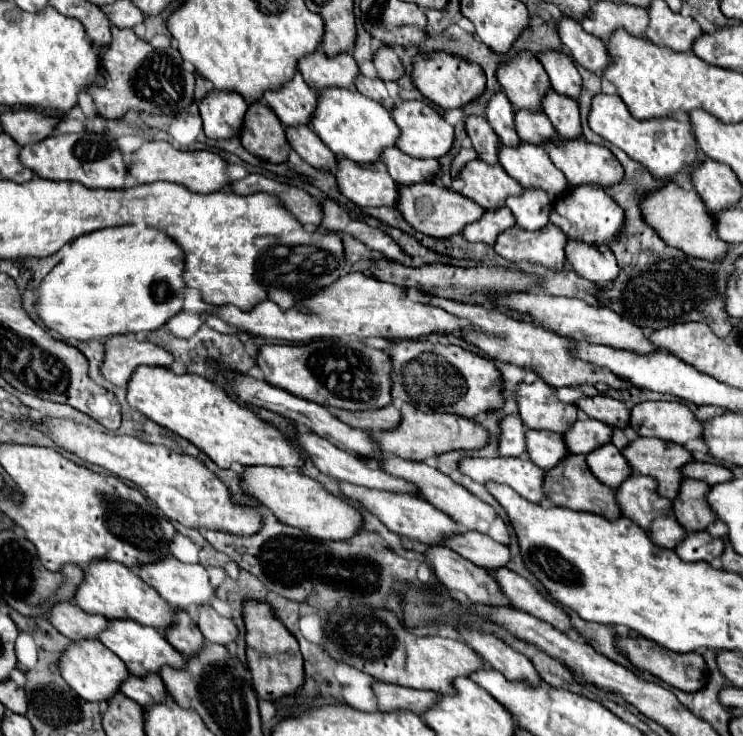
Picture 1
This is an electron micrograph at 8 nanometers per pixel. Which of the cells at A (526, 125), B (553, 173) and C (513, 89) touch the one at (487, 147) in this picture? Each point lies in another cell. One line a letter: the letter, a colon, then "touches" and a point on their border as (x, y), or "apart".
A: apart
B: touches (498, 152)
C: apart

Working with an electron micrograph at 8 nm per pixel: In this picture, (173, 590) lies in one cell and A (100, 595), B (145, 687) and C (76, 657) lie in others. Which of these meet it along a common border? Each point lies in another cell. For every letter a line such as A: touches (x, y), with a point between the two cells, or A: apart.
A: touches (153, 588)
B: apart
C: apart

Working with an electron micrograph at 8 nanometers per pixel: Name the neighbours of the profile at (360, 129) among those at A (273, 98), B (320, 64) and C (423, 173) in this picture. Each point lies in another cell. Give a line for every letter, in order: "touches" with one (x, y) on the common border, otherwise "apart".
A: touches (315, 107)
B: touches (338, 87)
C: touches (382, 151)

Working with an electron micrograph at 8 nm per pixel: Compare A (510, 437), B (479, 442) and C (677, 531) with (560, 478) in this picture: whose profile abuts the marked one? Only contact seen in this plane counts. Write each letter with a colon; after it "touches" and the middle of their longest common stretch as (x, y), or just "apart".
A: apart
B: apart
C: touches (618, 502)

